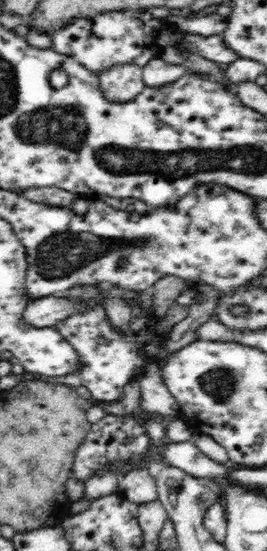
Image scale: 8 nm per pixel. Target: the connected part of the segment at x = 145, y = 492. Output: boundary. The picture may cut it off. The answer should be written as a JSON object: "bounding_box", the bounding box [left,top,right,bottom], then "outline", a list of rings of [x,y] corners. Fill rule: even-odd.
{"bounding_box":[118,468,158,504],"outline":[[[137,468],[125,473],[119,479],[118,489],[123,497],[136,504],[158,500],[155,478],[153,478],[147,468]]]}

